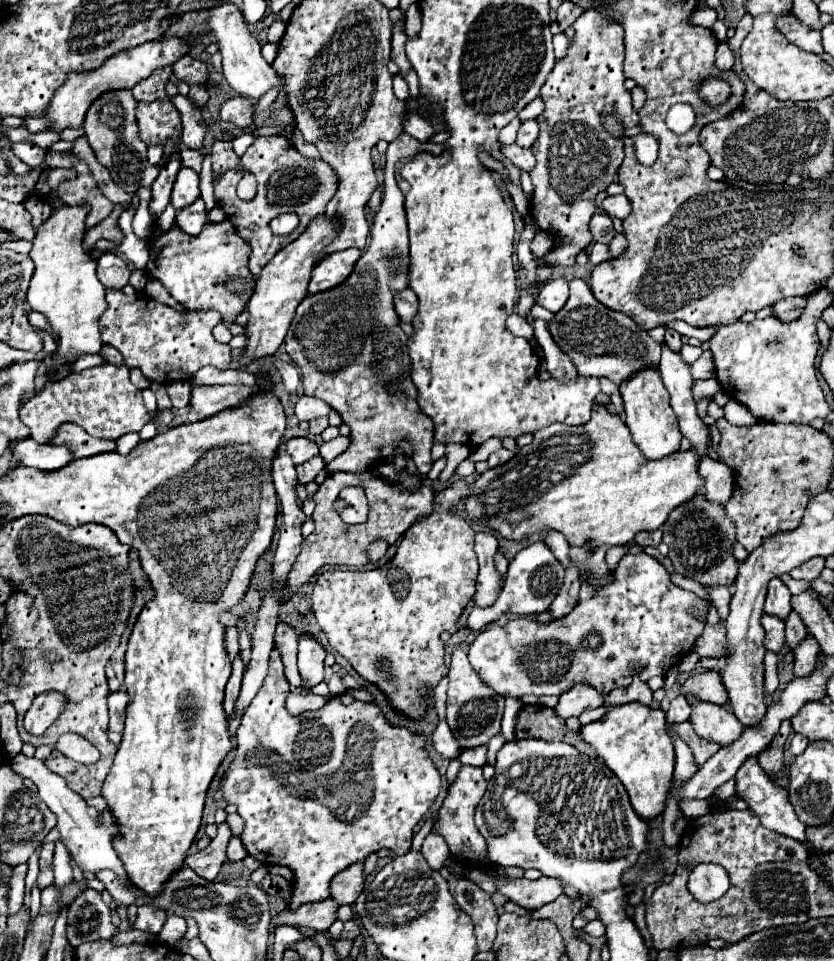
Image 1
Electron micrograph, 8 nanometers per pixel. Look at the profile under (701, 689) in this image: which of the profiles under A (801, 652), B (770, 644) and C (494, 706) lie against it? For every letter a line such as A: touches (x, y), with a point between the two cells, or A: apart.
A: apart
B: apart
C: apart

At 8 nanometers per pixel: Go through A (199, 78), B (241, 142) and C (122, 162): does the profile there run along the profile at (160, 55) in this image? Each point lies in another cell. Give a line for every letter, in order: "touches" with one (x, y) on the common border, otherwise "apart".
A: touches (178, 59)
B: apart
C: touches (100, 96)

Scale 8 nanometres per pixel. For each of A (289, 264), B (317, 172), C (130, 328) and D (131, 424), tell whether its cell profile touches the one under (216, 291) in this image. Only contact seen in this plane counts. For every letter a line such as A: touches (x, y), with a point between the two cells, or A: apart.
A: touches (251, 294)
B: touches (247, 243)
C: touches (205, 311)
D: apart

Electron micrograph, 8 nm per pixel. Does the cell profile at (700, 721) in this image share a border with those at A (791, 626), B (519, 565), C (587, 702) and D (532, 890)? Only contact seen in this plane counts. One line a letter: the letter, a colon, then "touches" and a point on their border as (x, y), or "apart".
A: apart
B: apart
C: apart
D: apart

